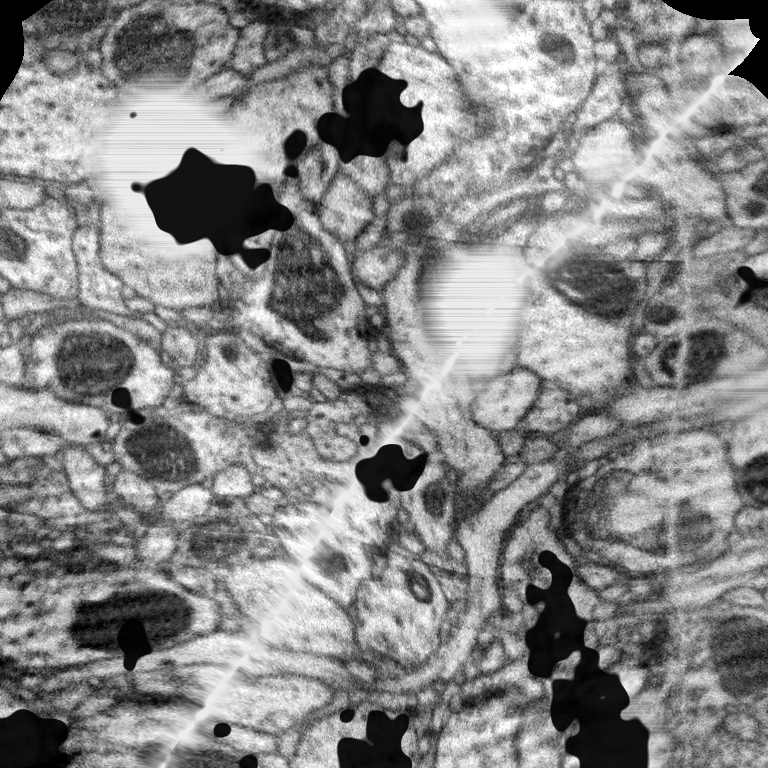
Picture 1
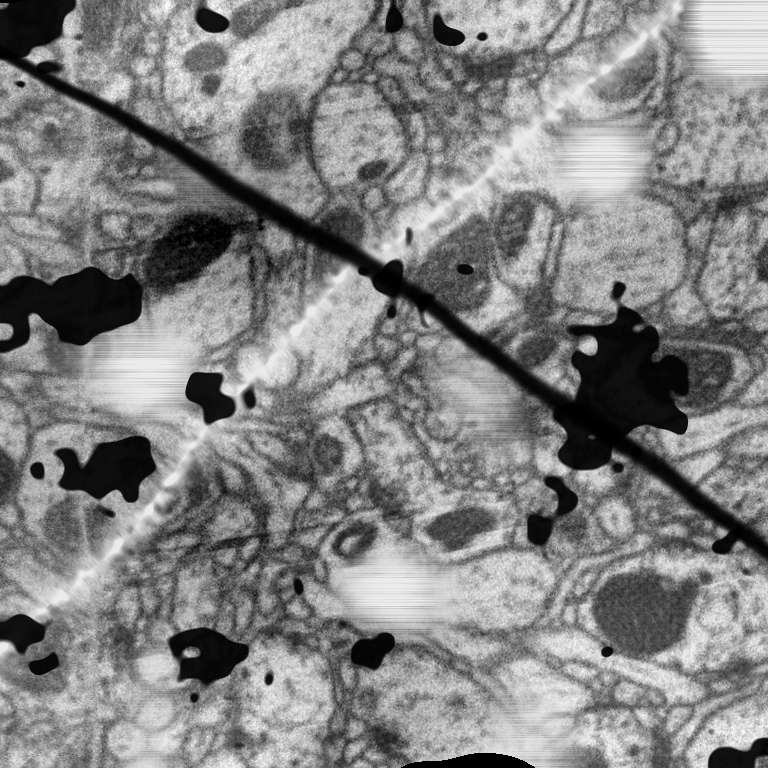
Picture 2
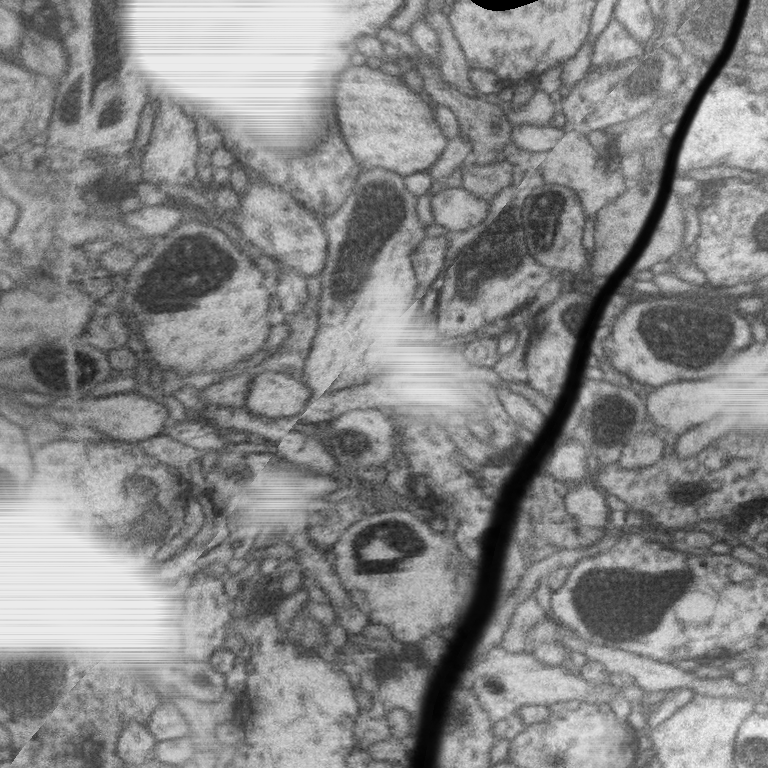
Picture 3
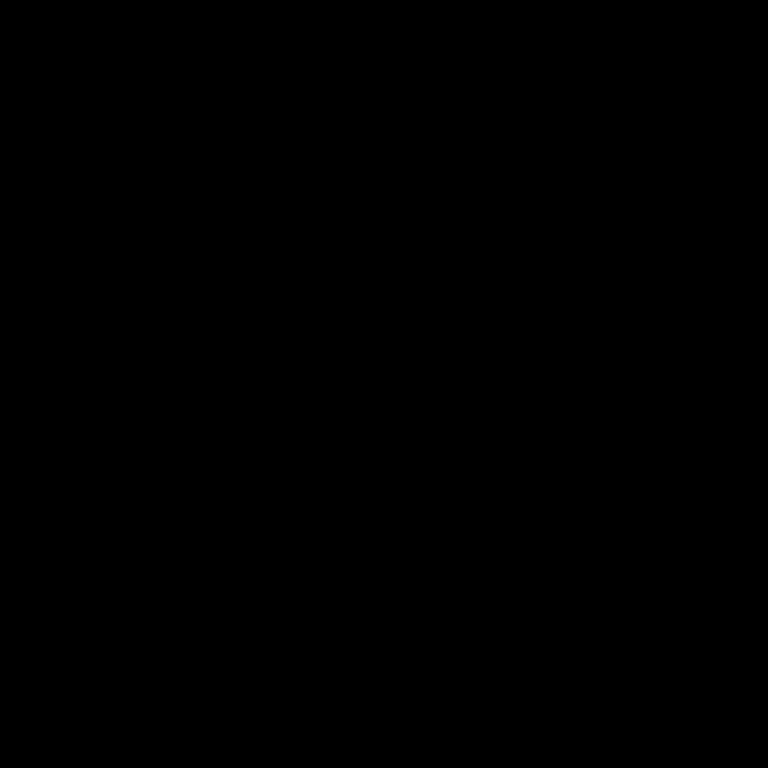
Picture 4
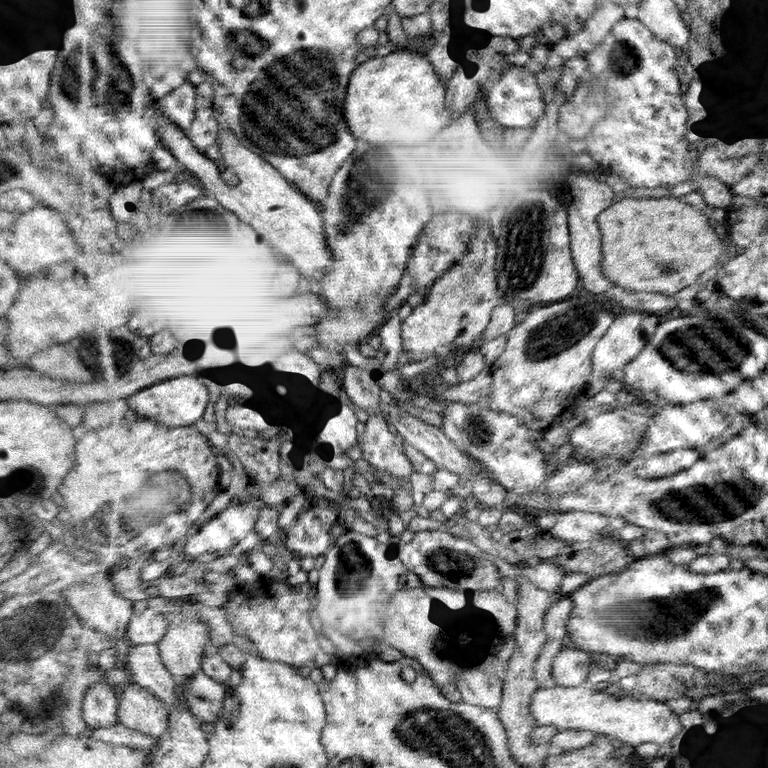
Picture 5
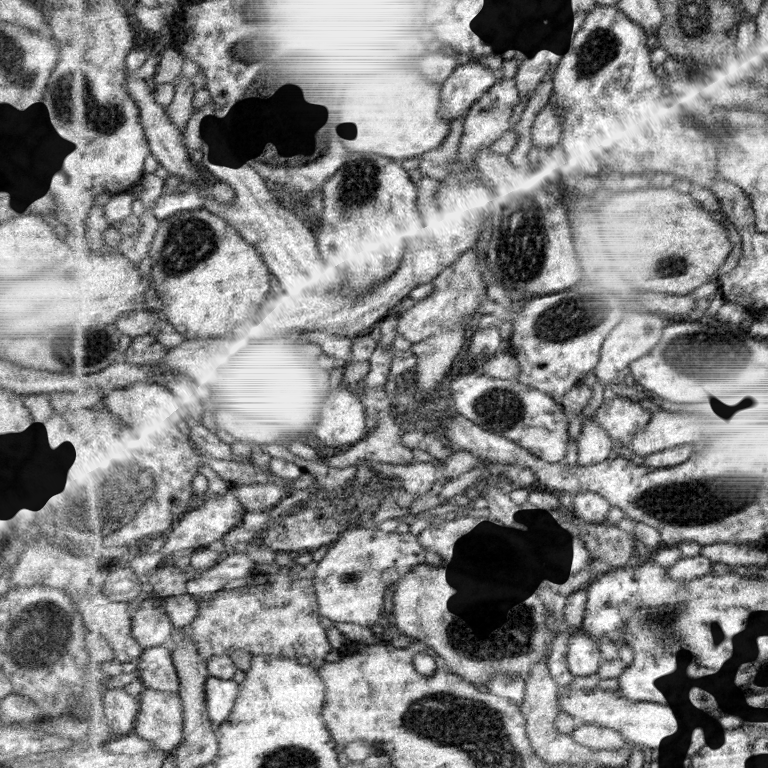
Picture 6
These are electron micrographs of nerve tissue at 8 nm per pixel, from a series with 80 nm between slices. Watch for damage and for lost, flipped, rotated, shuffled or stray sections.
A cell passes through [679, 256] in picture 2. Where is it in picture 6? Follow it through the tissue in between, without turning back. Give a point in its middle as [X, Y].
[664, 242]

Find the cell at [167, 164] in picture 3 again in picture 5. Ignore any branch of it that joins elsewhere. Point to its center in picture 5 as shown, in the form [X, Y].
[179, 107]

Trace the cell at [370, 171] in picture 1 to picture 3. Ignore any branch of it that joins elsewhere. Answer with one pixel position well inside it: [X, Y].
[451, 162]

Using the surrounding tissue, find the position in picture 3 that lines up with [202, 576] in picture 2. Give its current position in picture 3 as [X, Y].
[211, 579]

